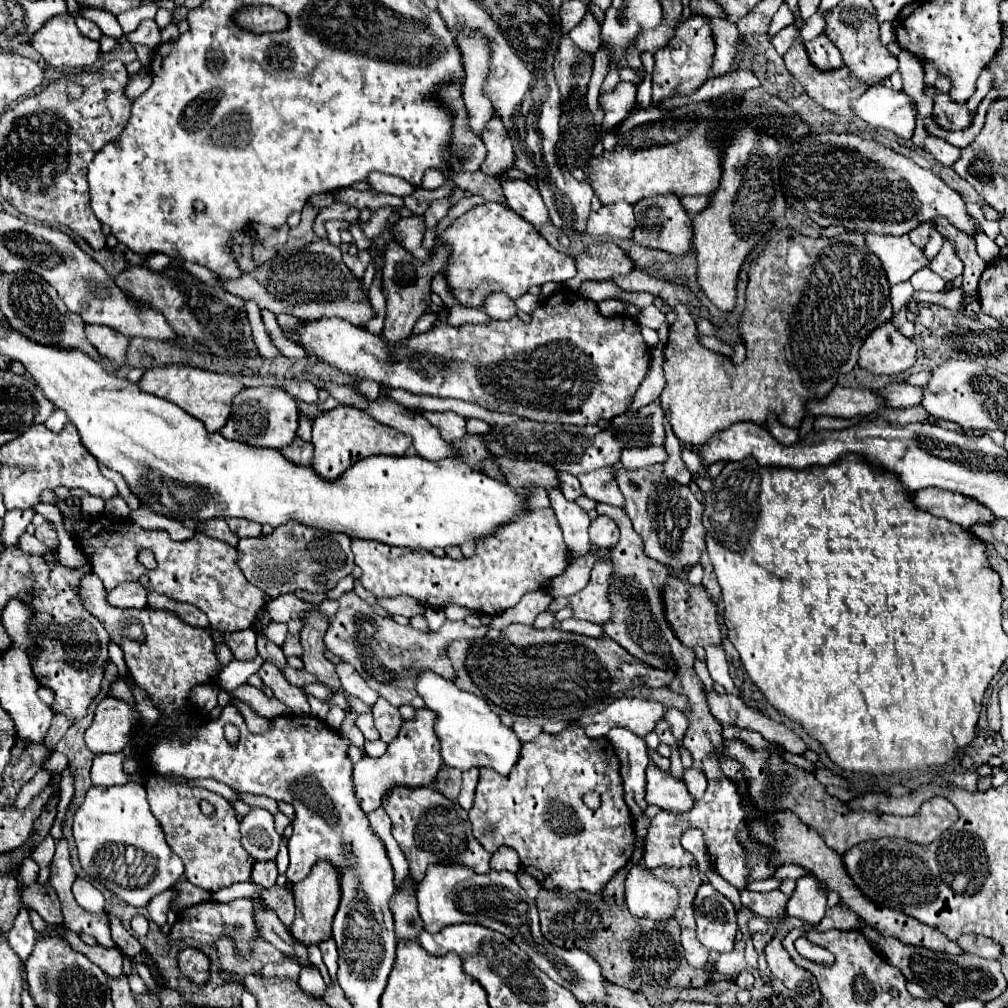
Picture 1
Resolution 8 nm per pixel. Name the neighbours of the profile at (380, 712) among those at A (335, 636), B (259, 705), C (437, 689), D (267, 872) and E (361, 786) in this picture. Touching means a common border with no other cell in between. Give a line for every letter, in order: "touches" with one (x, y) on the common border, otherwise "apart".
A: touches (389, 701)
B: apart
C: apart
D: apart
E: touches (398, 733)

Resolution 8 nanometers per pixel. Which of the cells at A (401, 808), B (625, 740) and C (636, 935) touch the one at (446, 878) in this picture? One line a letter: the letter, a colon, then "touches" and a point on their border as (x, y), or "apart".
A: touches (453, 862)
B: apart
C: touches (565, 946)

